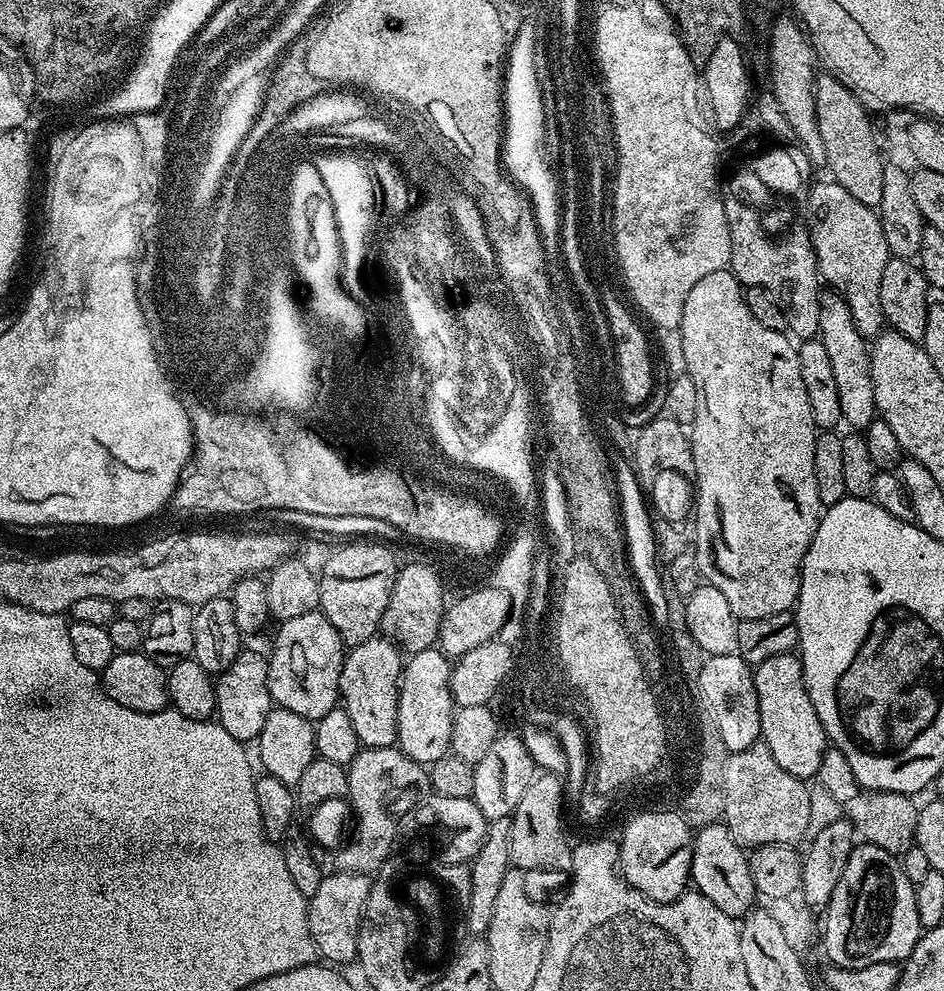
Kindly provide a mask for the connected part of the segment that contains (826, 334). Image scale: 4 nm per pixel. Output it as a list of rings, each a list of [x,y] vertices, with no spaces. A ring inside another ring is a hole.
[[[828,290],[820,298],[820,330],[818,338],[826,346],[830,366],[834,369],[834,382],[838,386],[838,406],[840,419],[852,430],[863,430],[877,419],[874,402],[874,382],[872,381],[872,357],[869,341],[858,330],[850,306],[841,296]]]

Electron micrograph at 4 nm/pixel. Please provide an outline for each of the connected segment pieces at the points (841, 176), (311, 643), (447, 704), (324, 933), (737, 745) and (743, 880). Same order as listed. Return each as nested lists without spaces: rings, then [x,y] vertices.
[[[831,74],[816,77],[816,117],[822,143],[826,145],[826,168],[837,184],[868,207],[877,207],[882,196],[885,161],[879,155],[877,129],[872,129],[873,117],[861,106],[858,98]]]
[[[319,610],[285,620],[279,627],[280,633],[268,660],[272,699],[279,707],[302,718],[313,722],[321,720],[341,699],[340,683],[346,655],[344,640]]]
[[[436,646],[411,653],[402,668],[398,747],[414,762],[425,766],[449,755],[452,746],[453,669],[449,657]]]
[[[332,870],[325,875],[318,891],[307,897],[308,925],[312,941],[317,953],[329,965],[344,966],[340,964],[353,963],[356,960],[360,919],[364,917],[366,898],[371,889],[372,880],[365,873]]]
[[[735,654],[708,656],[700,668],[697,684],[700,687],[699,699],[707,705],[712,705],[717,720],[720,720],[720,729],[724,733],[724,740],[727,740],[730,752],[746,750],[761,739],[753,665]]]
[[[726,823],[708,824],[695,833],[692,845],[691,883],[718,910],[733,918],[743,918],[753,911],[752,900],[757,899],[754,878],[750,878],[748,852],[733,838]]]

